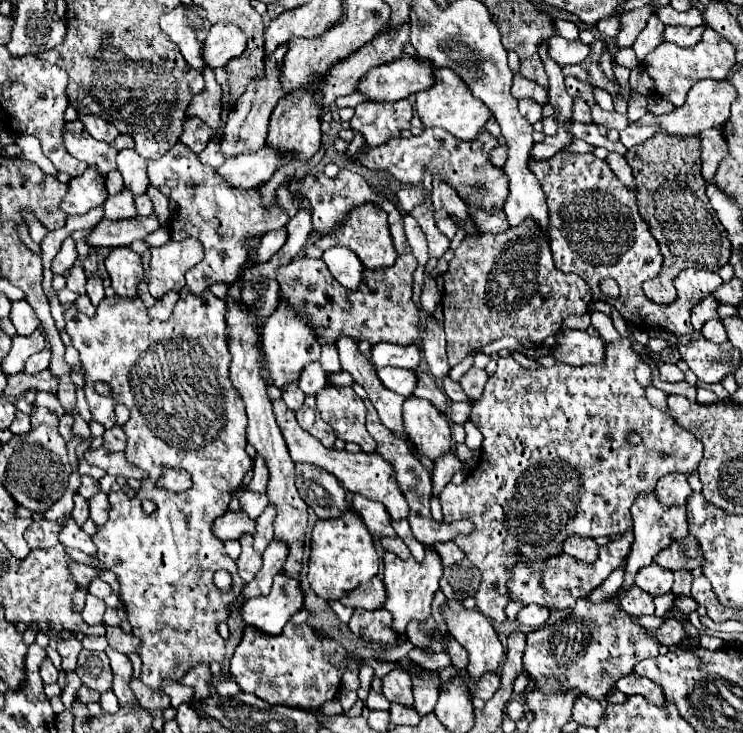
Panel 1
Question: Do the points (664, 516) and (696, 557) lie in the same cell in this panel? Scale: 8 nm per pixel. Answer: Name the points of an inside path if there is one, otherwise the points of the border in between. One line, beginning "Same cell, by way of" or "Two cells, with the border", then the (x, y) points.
Two cells, with the border (653, 561), (655, 555), (659, 553), (659, 551), (665, 549), (665, 547), (668, 547), (673, 541), (675, 541), (676, 538), (683, 538), (689, 534)

